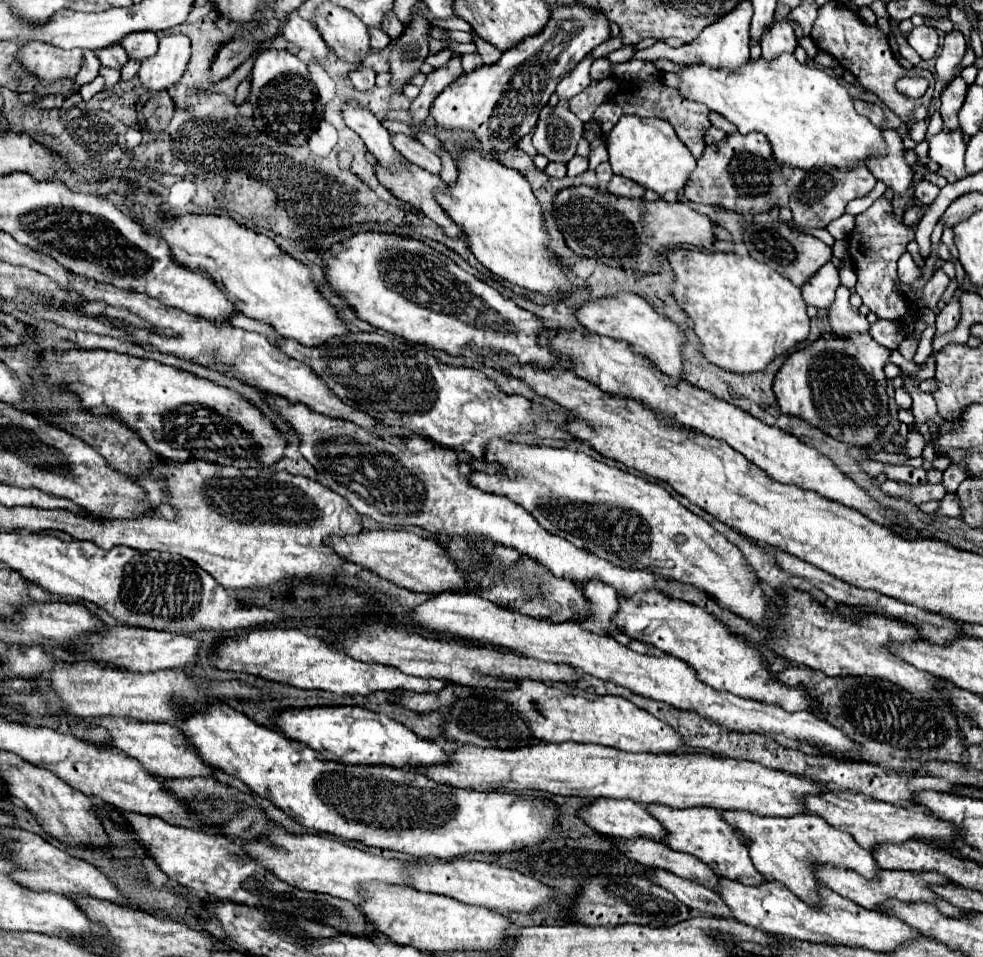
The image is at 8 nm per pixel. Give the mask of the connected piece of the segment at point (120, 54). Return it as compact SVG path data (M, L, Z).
M114 44L114 48L100 48L98 52L94 52L98 56L98 60L102 62L102 66L108 66L108 68L116 68L120 70L126 62L128 62L128 56L126 52L122 50L122 46Z

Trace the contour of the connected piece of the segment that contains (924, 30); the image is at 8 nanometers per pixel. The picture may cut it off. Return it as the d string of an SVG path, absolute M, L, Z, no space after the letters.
M918 26L910 32L908 36L908 44L920 54L922 60L930 60L936 56L938 52L938 44L940 44L940 38L938 38L938 32L934 28L928 28L928 26Z

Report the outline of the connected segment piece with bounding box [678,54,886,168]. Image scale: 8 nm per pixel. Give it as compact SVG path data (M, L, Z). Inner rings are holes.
M782 54L776 56L774 60L762 60L758 58L756 62L748 60L742 70L738 72L726 72L726 70L716 70L706 64L688 64L682 66L678 72L680 84L678 92L686 96L688 100L706 104L712 112L722 114L726 120L736 124L740 134L748 132L762 132L772 144L774 158L780 164L788 166L848 166L852 168L854 162L866 162L870 158L870 150L876 148L878 156L884 156L884 140L882 140L882 130L876 128L868 118L856 114L852 106L852 98L846 92L846 88L832 76L828 76L824 70L808 64L800 64L794 54Z

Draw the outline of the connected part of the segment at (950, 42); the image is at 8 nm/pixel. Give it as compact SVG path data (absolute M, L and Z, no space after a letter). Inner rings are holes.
M952 30L944 36L942 52L936 58L936 74L944 82L950 82L956 74L960 74L960 62L966 52L966 40L960 30Z

